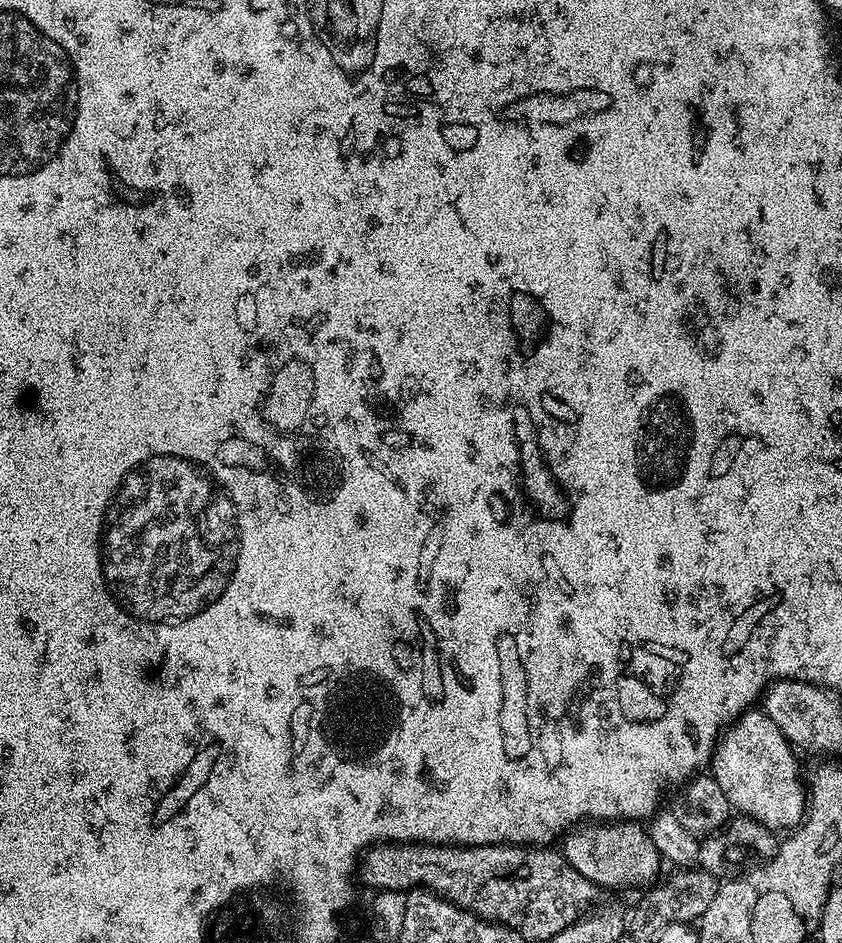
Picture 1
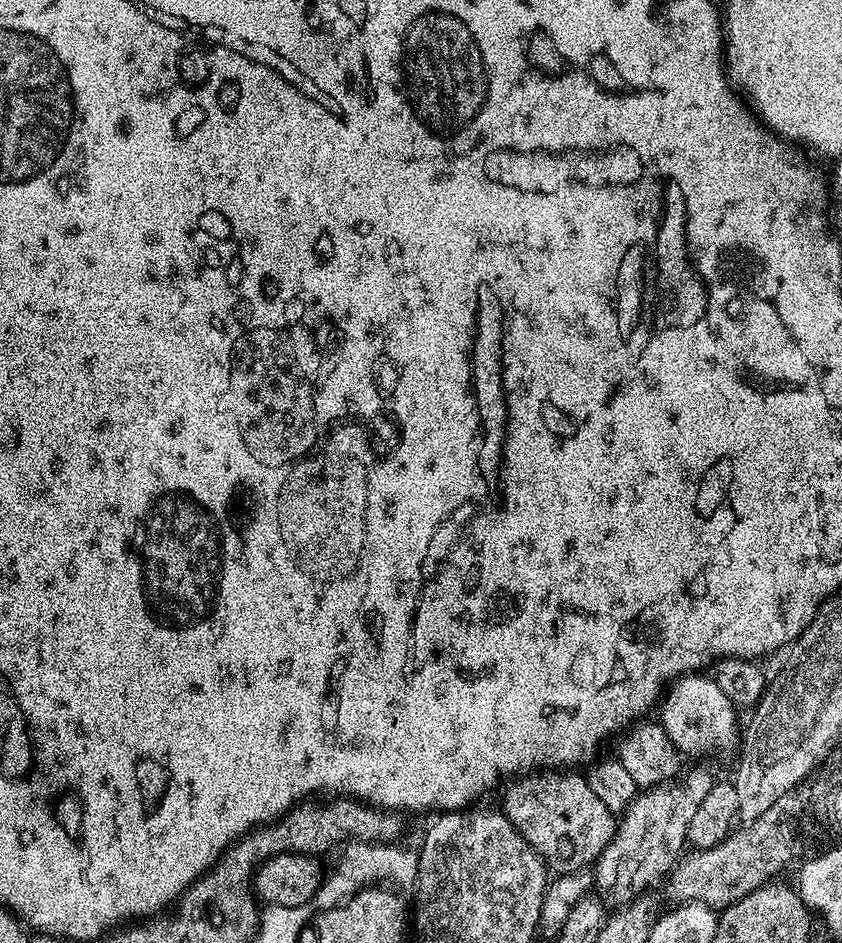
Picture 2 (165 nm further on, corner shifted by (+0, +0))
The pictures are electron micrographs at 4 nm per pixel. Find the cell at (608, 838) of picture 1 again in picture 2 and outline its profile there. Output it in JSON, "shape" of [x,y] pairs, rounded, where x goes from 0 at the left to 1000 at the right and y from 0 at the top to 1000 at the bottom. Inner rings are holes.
{"shape":[[[646,817],[640,821],[622,821],[616,826],[608,825],[597,832],[599,836],[599,854],[596,854],[596,860],[602,865],[603,871],[609,874],[613,879],[620,884],[620,889],[625,889],[627,896],[635,900],[638,905],[646,911],[646,915],[651,917],[652,922],[660,927],[684,927],[697,918],[707,917],[708,911],[715,906],[715,901],[721,895],[729,889],[732,883],[732,876],[734,873],[733,866],[724,859],[720,859],[720,854],[709,846],[705,842],[705,838],[701,838],[697,826],[692,822],[688,823],[688,818],[684,817]]]}

